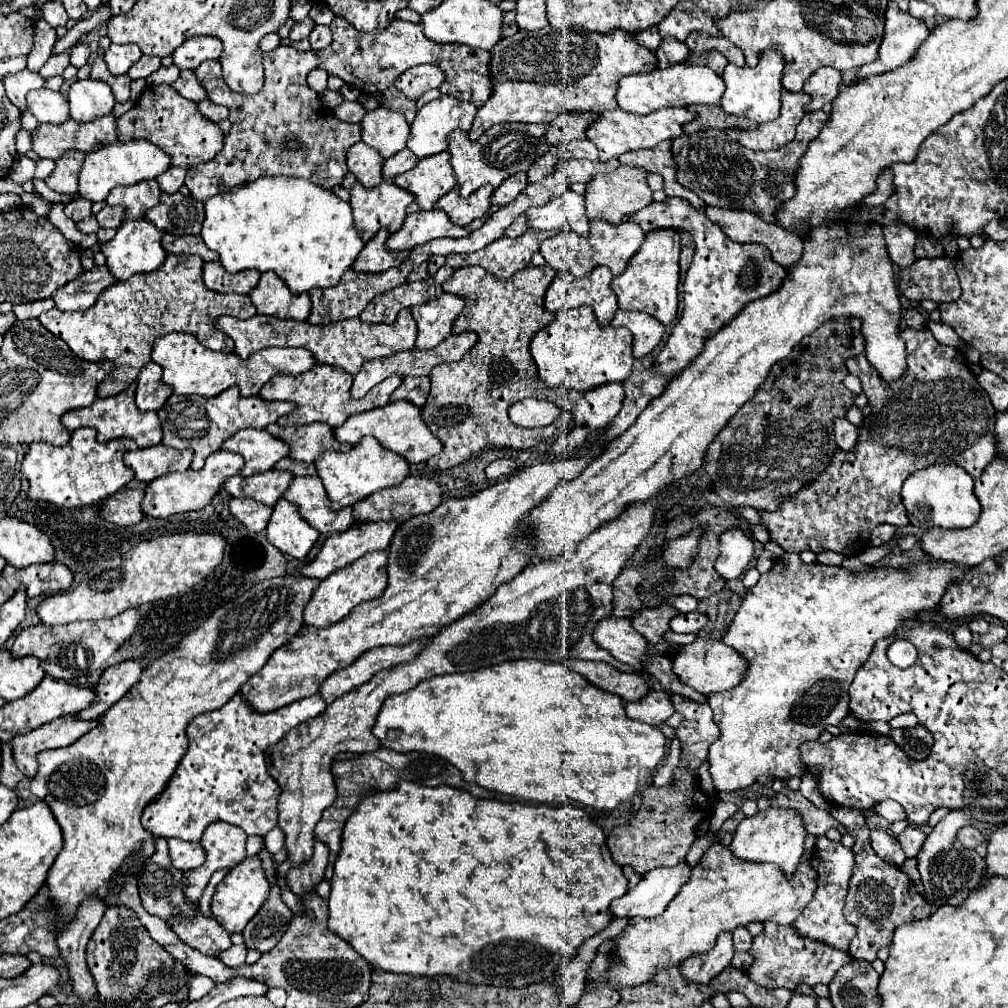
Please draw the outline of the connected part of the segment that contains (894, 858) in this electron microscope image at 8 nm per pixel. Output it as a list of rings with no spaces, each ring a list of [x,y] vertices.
[[[872,829],[870,843],[872,843],[872,849],[876,851],[876,855],[884,857],[884,861],[888,861],[890,865],[900,867],[904,863],[906,855],[894,835],[888,835],[886,831],[880,831],[880,829]]]

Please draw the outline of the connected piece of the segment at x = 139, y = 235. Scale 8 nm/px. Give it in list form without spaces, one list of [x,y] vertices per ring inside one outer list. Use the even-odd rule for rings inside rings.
[[[132,219],[124,221],[124,225],[118,227],[116,235],[110,241],[100,243],[100,251],[106,255],[106,267],[116,277],[116,281],[128,279],[136,273],[150,273],[158,269],[166,259],[166,251],[162,249],[162,235],[164,233],[156,229],[152,223],[142,219]]]

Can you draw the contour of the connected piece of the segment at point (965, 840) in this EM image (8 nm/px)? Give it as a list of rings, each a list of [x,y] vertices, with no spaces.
[[[968,825],[968,827],[962,827],[960,831],[958,831],[958,839],[962,841],[962,845],[964,847],[968,847],[968,849],[974,849],[974,847],[978,847],[980,843],[984,843],[986,841],[986,837],[984,837],[984,833],[980,833],[976,827],[972,827],[972,825]]]

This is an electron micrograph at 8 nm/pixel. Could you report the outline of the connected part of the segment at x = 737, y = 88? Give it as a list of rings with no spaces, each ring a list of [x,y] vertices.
[[[766,49],[760,55],[760,61],[758,61],[756,67],[736,67],[736,65],[728,63],[724,73],[722,73],[726,91],[724,91],[724,97],[720,99],[720,107],[730,115],[748,117],[756,123],[774,121],[780,115],[780,91],[782,91],[780,77],[782,77],[782,69],[784,69],[784,57],[774,49]]]

